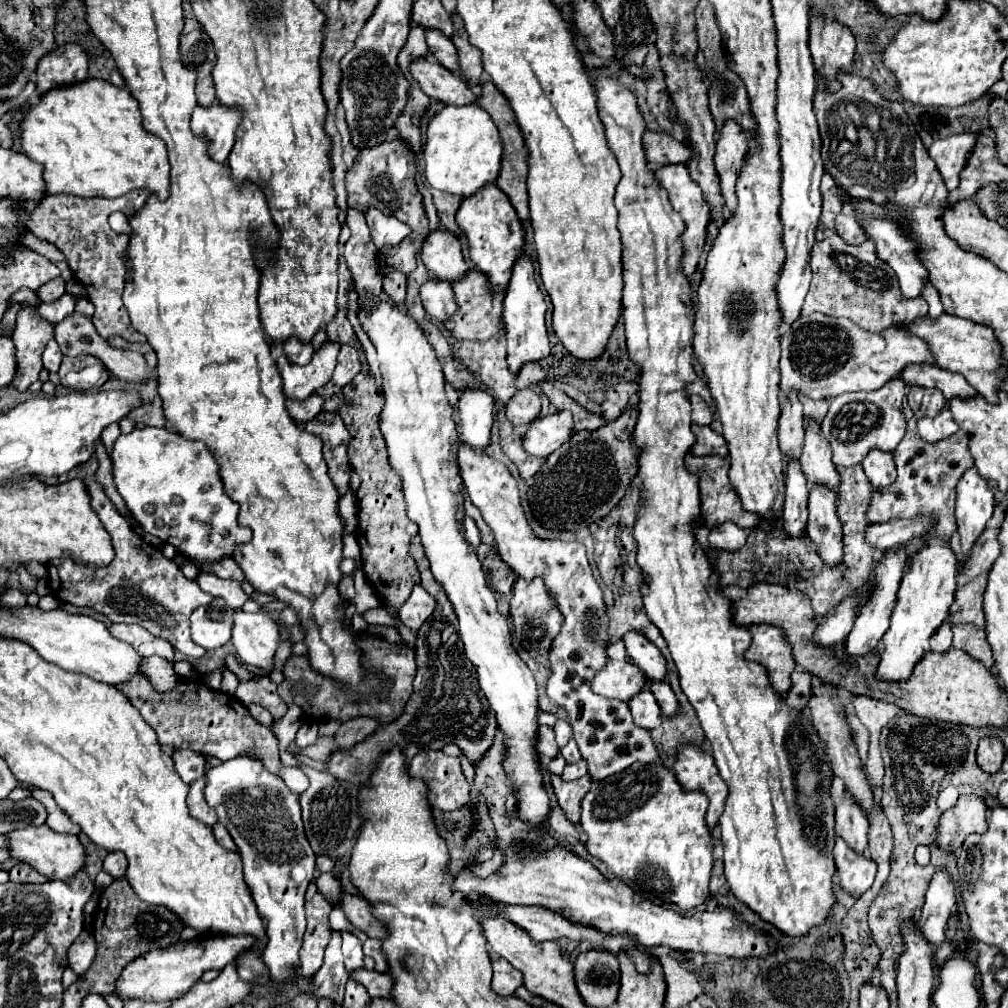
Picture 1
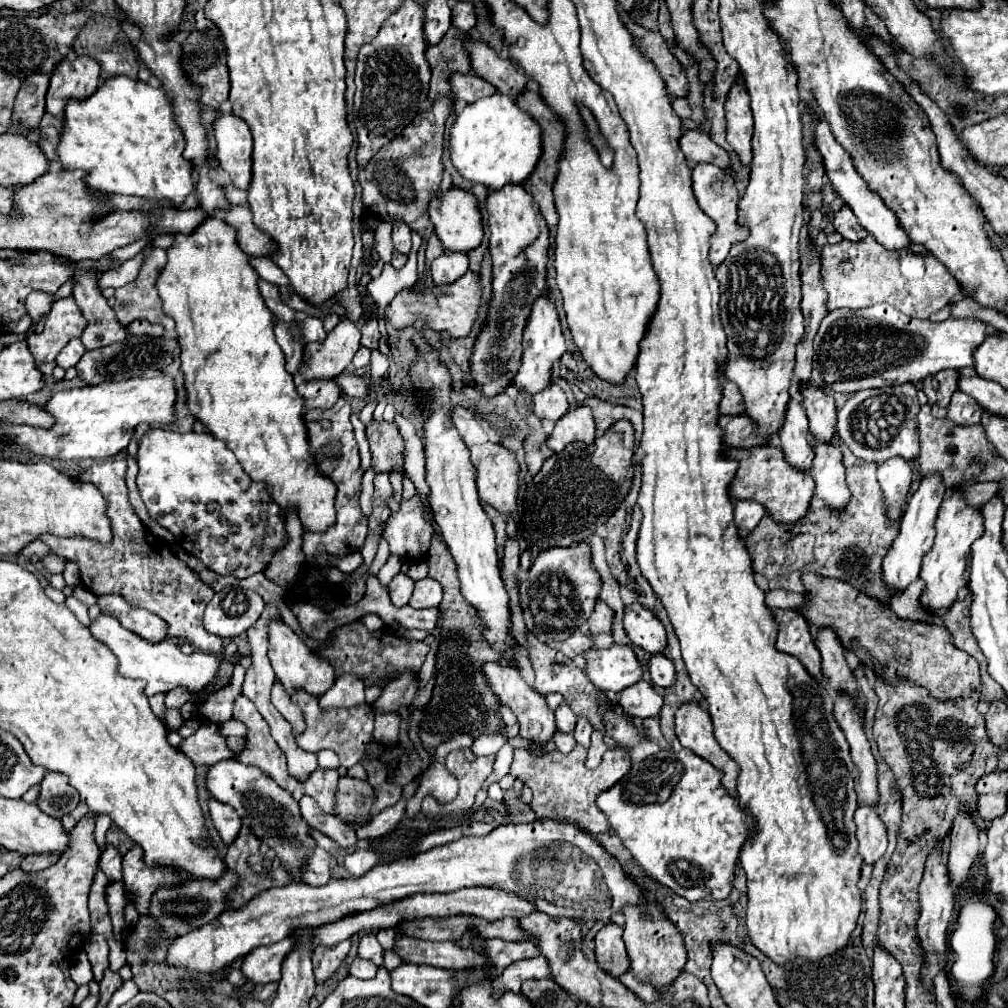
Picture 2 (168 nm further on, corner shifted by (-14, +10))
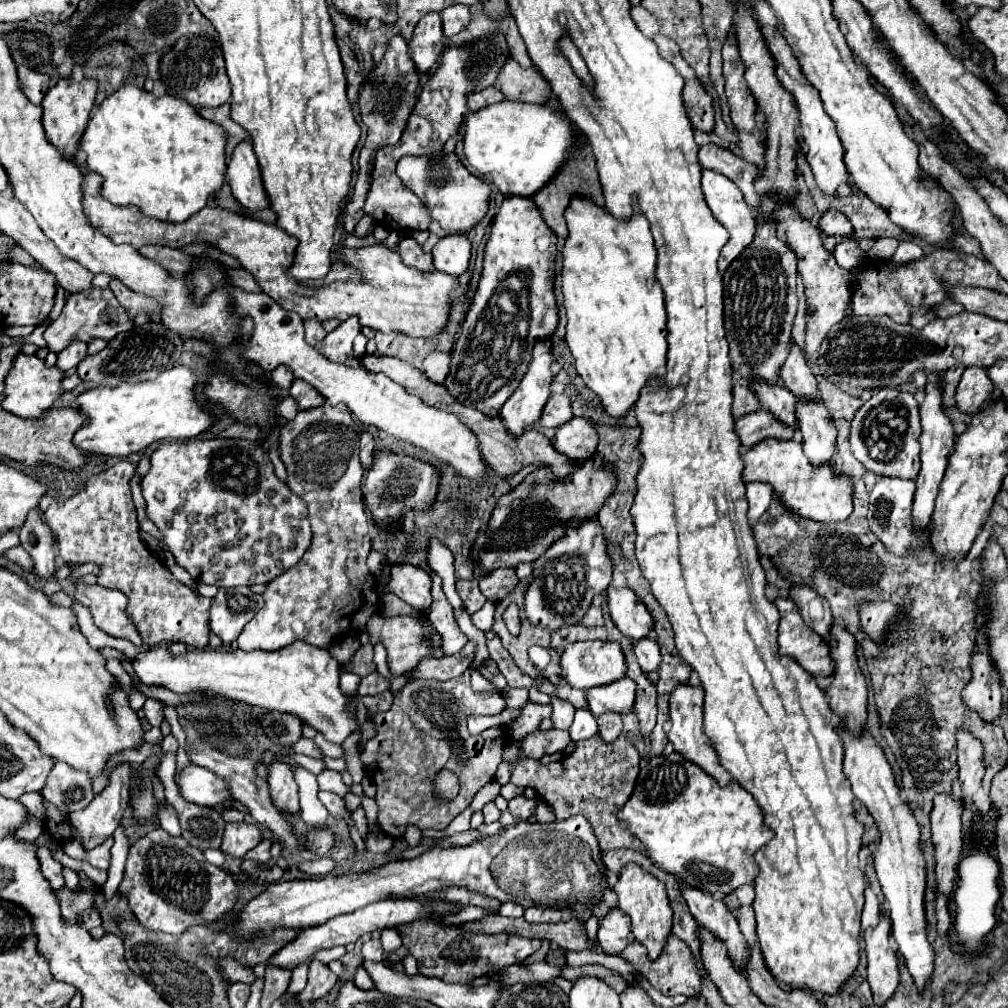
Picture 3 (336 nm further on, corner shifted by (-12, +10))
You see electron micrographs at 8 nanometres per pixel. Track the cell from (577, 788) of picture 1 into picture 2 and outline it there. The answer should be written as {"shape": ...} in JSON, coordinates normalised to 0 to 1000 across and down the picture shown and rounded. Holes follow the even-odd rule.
{"shape":[[[572,739],[566,747],[559,749],[557,745],[547,745],[541,747],[539,751],[529,751],[521,743],[511,743],[509,747],[509,757],[505,767],[519,775],[523,781],[529,785],[529,799],[527,803],[531,805],[533,813],[553,813],[553,814],[570,814],[574,816],[580,824],[584,826],[602,826],[604,814],[598,805],[592,803],[592,789],[606,783],[614,771],[618,771],[626,763],[626,747],[622,743],[602,743],[598,749],[598,755],[594,761],[584,763],[580,759],[582,753],[582,743]]]}

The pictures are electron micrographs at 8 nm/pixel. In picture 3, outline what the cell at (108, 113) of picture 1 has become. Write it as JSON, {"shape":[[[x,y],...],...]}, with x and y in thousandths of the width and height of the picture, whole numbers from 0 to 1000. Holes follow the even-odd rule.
{"shape":[[[120,84],[114,92],[110,92],[102,102],[94,104],[92,110],[90,110],[90,116],[88,116],[88,122],[86,122],[86,128],[80,136],[80,150],[86,154],[86,166],[90,170],[96,170],[100,176],[102,176],[102,184],[100,184],[100,193],[114,201],[114,203],[134,203],[138,205],[144,213],[148,215],[154,215],[154,217],[160,217],[160,219],[170,219],[170,221],[180,221],[184,217],[188,217],[191,211],[195,211],[197,207],[201,207],[205,203],[205,197],[211,195],[217,188],[219,188],[219,182],[221,182],[221,176],[223,176],[223,168],[225,168],[225,162],[223,162],[223,130],[201,118],[191,106],[188,106],[186,100],[180,100],[176,96],[170,96],[170,94],[162,94],[162,96],[154,96],[152,92],[144,90],[144,88],[138,88],[134,84]]]}

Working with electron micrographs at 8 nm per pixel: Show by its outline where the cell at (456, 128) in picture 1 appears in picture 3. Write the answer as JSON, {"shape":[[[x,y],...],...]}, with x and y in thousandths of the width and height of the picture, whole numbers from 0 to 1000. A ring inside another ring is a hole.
{"shape":[[[495,100],[489,104],[483,104],[471,112],[465,112],[461,116],[461,140],[459,150],[463,164],[481,176],[481,180],[489,182],[499,193],[509,195],[527,195],[549,172],[553,172],[553,164],[557,164],[557,156],[561,156],[561,148],[564,148],[564,124],[545,108],[545,104],[529,104],[529,102],[517,102],[517,100]]]}

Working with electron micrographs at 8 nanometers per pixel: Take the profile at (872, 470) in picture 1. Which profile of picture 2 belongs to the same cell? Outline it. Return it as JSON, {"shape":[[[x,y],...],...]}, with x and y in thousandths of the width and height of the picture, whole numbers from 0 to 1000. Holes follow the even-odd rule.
{"shape":[[[886,453],[872,461],[870,477],[876,487],[880,515],[886,519],[896,511],[898,495],[904,483],[904,461],[894,453]]]}

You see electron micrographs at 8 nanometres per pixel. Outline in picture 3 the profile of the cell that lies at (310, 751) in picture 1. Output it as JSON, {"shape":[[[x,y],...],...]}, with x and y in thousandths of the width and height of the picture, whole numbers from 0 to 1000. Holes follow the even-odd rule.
{"shape":[[[459,668],[457,672],[447,674],[447,678],[436,678],[436,676],[406,676],[390,695],[390,701],[386,705],[365,709],[372,719],[372,731],[366,733],[360,739],[357,747],[357,754],[364,765],[368,767],[373,780],[374,801],[376,801],[376,811],[374,816],[376,820],[388,828],[390,832],[400,830],[404,818],[414,818],[416,822],[441,822],[469,793],[469,789],[485,775],[489,775],[493,761],[497,757],[497,743],[501,739],[501,723],[489,721],[479,725],[477,729],[465,729],[463,727],[463,713],[471,709],[493,709],[501,703],[501,695],[497,689],[475,689],[469,688],[467,678],[465,678],[465,668]],[[436,761],[447,763],[455,775],[457,775],[457,785],[455,785],[455,795],[445,795],[445,797],[434,797],[430,793],[430,769],[434,767]]]}

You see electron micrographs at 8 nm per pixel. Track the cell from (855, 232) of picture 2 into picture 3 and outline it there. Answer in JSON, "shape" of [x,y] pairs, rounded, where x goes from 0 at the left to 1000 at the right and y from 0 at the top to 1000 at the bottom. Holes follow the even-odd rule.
{"shape":[[[822,207],[814,213],[813,217],[813,227],[818,231],[818,233],[826,233],[826,235],[844,235],[846,233],[846,223],[844,219],[828,209],[828,207]]]}

